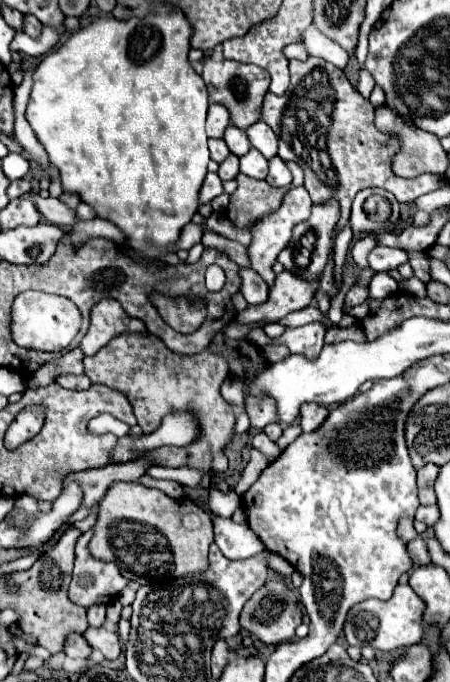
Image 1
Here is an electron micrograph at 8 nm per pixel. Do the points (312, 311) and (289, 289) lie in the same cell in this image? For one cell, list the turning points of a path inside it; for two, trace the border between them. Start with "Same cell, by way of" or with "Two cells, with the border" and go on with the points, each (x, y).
Two cells, with the border (278, 322), (281, 321), (281, 319), (283, 319), (287, 315), (289, 315), (290, 313), (302, 310), (303, 308), (313, 304)

